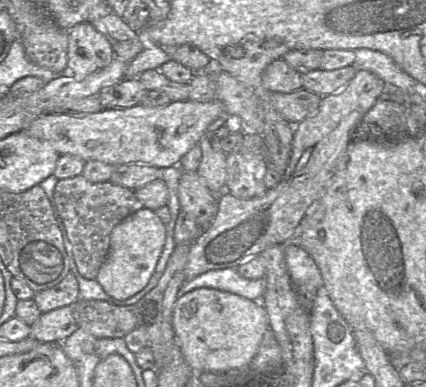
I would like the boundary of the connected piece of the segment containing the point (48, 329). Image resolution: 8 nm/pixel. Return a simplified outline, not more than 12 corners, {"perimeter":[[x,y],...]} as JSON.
{"perimeter":[[72,306],[42,313],[30,336],[63,342],[78,329]]}

